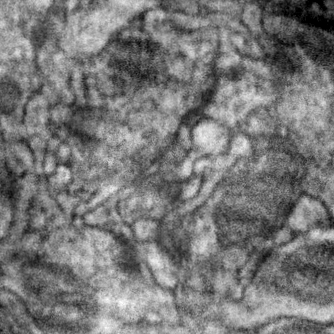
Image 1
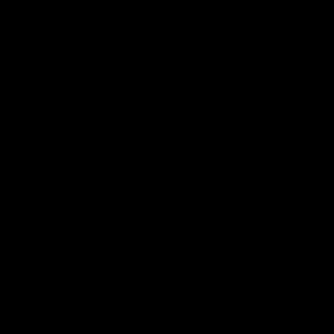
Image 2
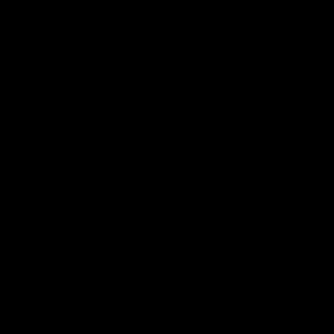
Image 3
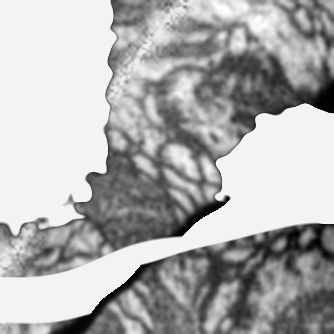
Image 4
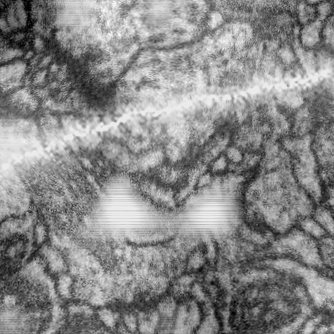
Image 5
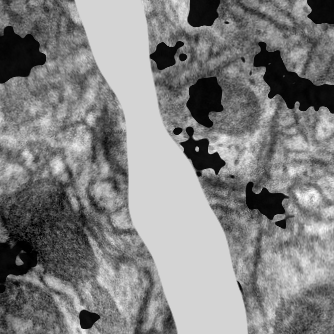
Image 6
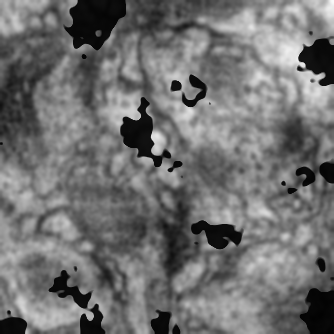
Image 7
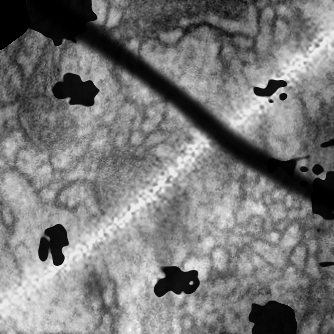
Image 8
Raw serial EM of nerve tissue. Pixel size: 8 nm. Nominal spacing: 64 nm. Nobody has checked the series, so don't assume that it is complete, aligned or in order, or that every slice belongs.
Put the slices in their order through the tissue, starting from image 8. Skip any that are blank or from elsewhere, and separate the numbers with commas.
8, 7, 1, 4, 6, 5

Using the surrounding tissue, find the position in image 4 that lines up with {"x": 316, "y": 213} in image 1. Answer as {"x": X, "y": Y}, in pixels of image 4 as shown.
{"x": 78, "y": 242}

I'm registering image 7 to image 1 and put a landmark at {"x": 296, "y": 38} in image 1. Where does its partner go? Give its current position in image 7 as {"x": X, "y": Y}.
{"x": 68, "y": 48}

